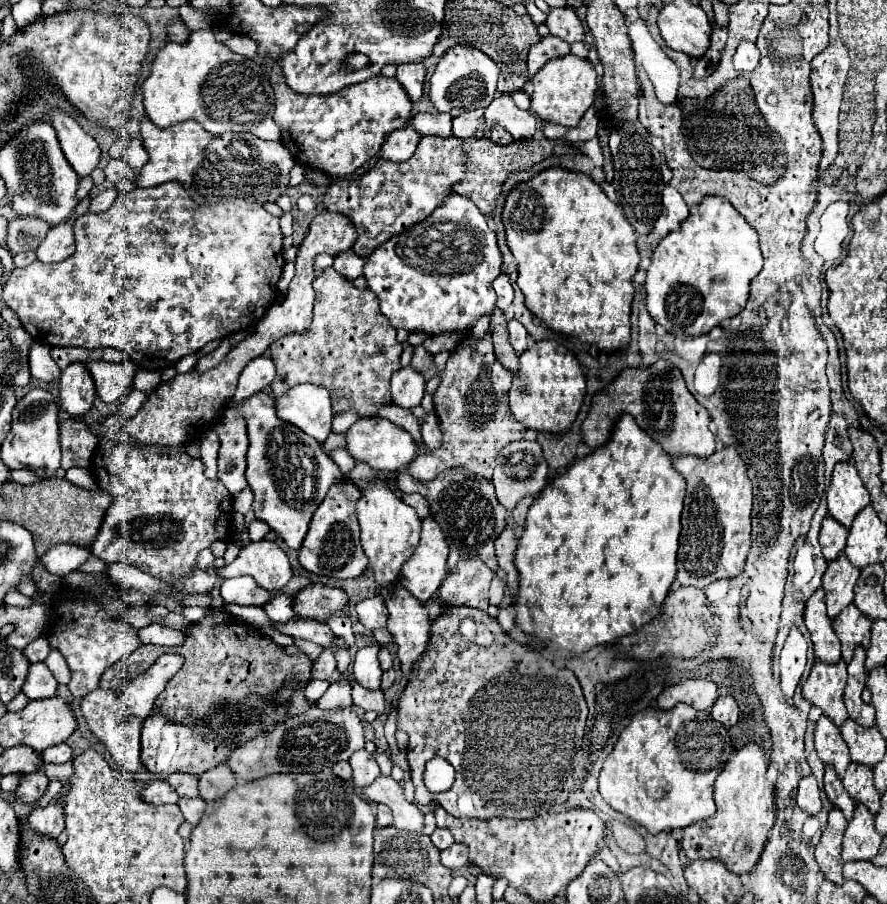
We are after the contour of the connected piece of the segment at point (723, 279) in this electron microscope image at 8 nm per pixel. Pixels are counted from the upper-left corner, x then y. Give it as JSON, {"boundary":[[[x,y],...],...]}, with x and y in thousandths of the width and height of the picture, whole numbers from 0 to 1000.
{"boundary":[[[795,217],[786,228],[779,230],[775,243],[768,246],[766,254],[754,257],[736,277],[734,294],[729,296],[727,323],[729,343],[741,358],[761,372],[790,372],[802,363],[811,361],[817,352],[826,352],[840,341],[844,327],[844,312],[856,303],[860,283],[856,277],[856,263],[851,252],[826,230],[815,217]]]}

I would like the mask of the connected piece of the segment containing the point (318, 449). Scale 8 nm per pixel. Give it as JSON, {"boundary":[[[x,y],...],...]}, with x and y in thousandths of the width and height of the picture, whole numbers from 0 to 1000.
{"boundary":[[[285,436],[276,445],[267,445],[265,454],[274,460],[281,482],[276,529],[287,546],[287,573],[303,580],[326,606],[337,608],[357,560],[364,555],[371,538],[387,531],[387,524],[355,485],[312,462],[310,442],[303,436]]]}

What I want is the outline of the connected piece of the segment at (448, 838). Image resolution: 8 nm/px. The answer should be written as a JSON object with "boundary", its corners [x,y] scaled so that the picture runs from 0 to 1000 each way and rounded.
{"boundary":[[[493,916],[493,918],[486,923],[486,929],[490,931],[490,936],[493,936],[495,940],[502,940],[502,938],[506,938],[506,936],[513,931],[511,923],[508,923],[504,916]]]}

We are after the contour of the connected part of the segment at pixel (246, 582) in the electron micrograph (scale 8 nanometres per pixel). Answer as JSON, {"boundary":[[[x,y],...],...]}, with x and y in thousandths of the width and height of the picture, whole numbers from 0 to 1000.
{"boundary":[[[256,639],[249,650],[249,662],[260,668],[274,670],[299,670],[310,655],[303,655],[285,644],[285,639]]]}

